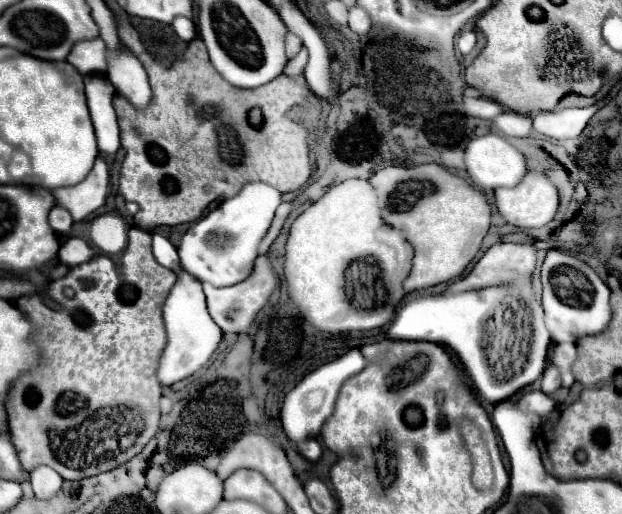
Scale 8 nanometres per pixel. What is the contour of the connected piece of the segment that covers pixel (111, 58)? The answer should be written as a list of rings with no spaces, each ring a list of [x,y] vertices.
[[[128,49],[108,55],[108,79],[116,87],[118,95],[126,97],[136,109],[146,109],[152,99],[152,89],[148,85],[148,75],[142,63]]]

